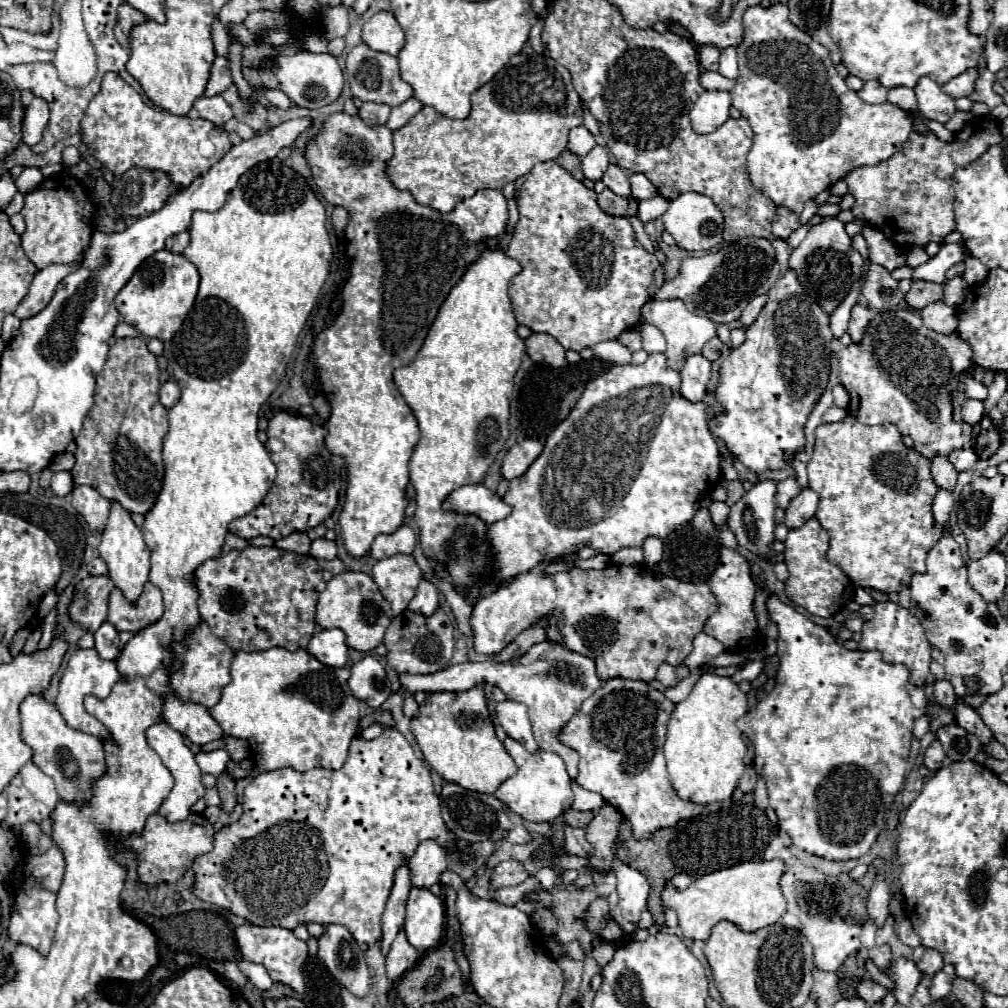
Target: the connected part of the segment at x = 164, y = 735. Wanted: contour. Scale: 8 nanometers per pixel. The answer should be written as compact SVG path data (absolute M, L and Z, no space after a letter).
M157 722L157 724L153 724L153 726L149 726L149 730L147 730L147 742L149 742L150 746L154 749L154 751L161 758L161 762L163 762L163 766L171 772L171 776L175 778L175 786L173 786L173 790L171 790L171 794L163 800L163 804L161 804L161 808L157 810L157 814L161 814L167 822L179 822L179 820L185 820L187 816L189 816L189 812L191 812L191 806L199 800L199 798L203 798L203 794L205 794L205 788L203 788L203 784L201 784L201 770L199 770L199 766L197 766L197 762L195 762L195 756L193 756L193 752L183 744L183 736L177 732L177 730L173 730L167 722Z

